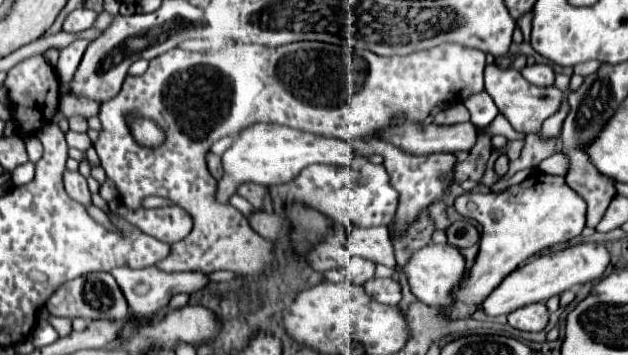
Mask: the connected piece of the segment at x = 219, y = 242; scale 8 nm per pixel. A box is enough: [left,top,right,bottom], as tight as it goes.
[94,41,485,275]

